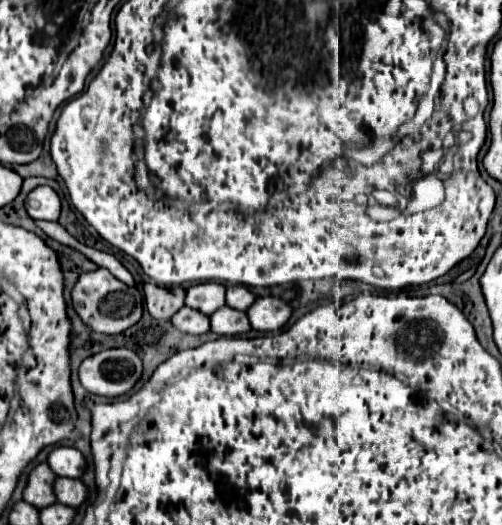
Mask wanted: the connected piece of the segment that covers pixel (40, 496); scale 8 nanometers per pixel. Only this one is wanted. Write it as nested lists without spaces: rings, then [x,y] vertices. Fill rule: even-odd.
[[[38,464],[26,482],[26,488],[22,492],[24,502],[32,504],[34,508],[46,508],[50,504],[54,504],[54,492],[52,492],[52,484],[54,484],[56,476],[52,474],[52,470],[48,470],[48,464]]]

